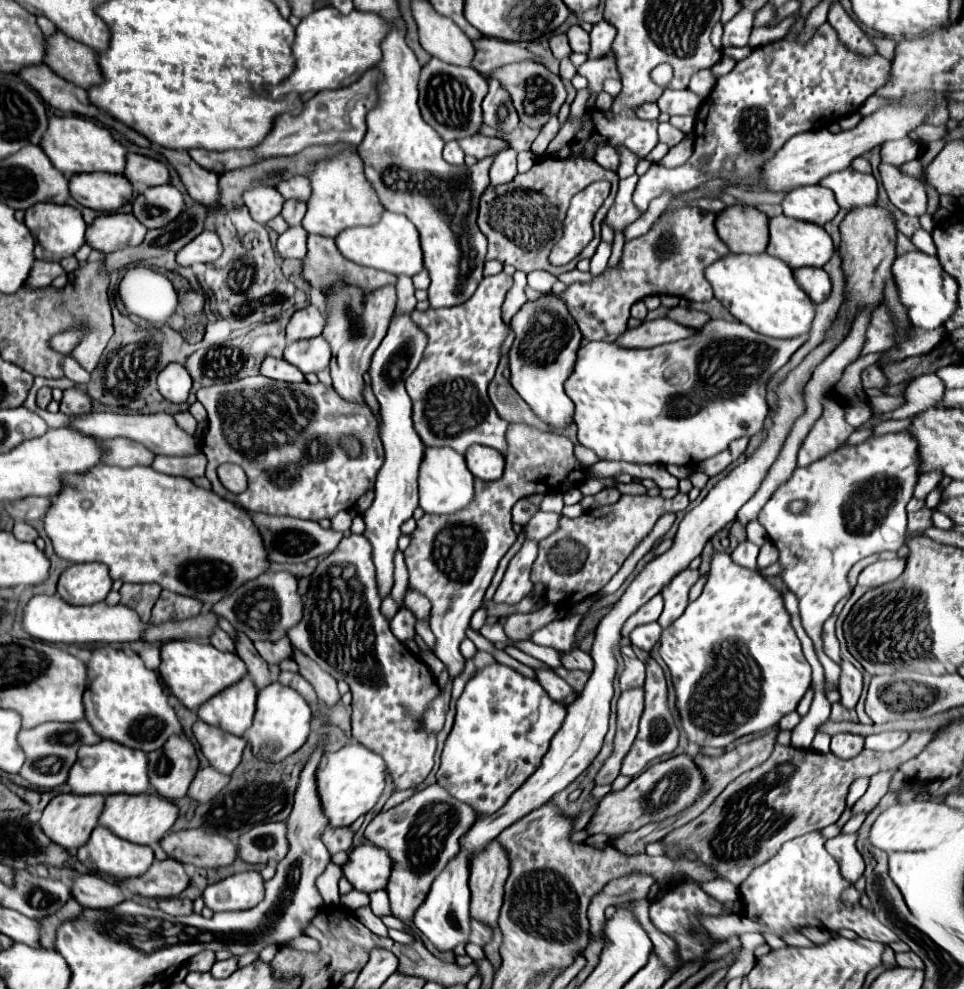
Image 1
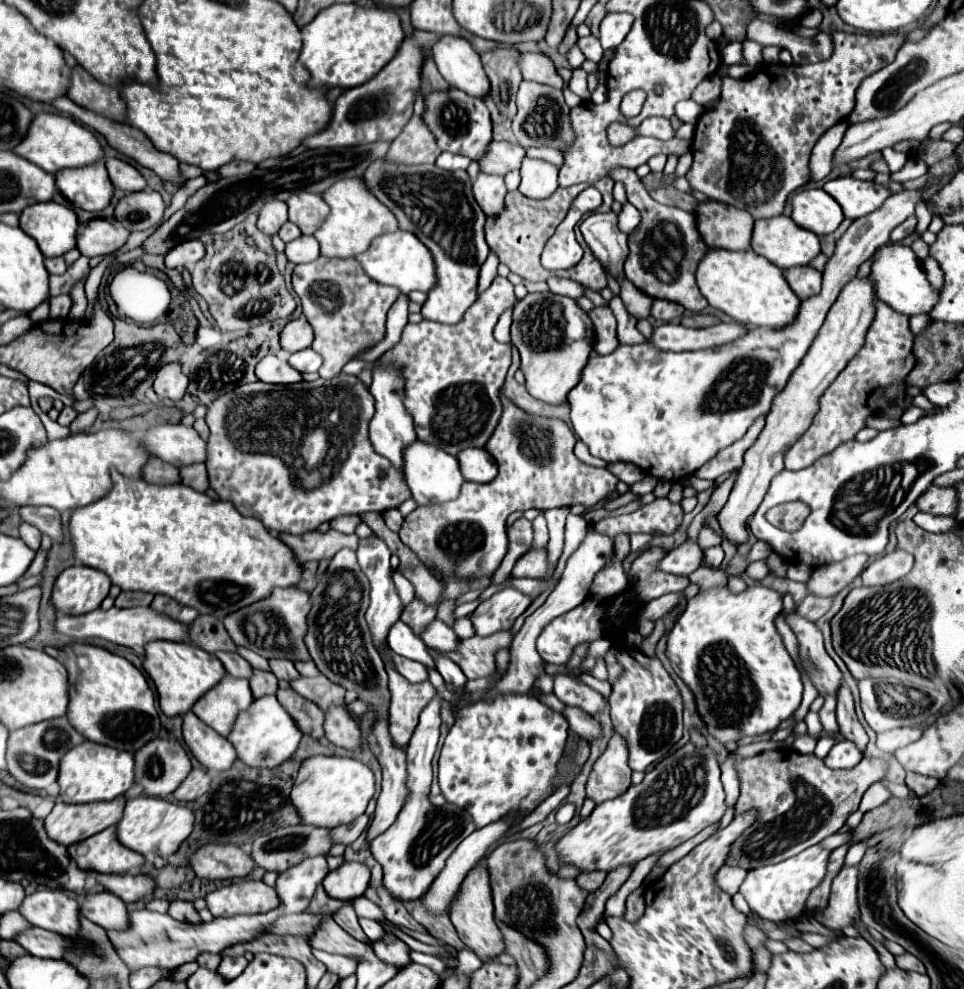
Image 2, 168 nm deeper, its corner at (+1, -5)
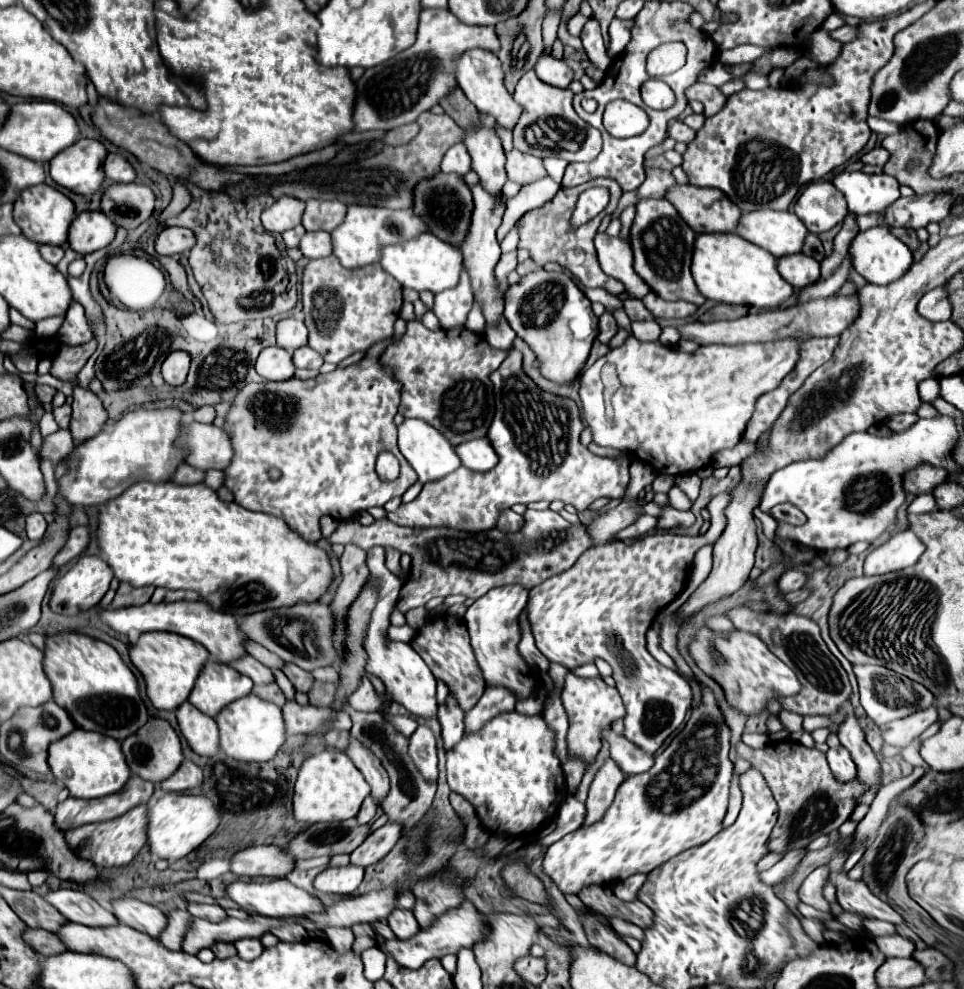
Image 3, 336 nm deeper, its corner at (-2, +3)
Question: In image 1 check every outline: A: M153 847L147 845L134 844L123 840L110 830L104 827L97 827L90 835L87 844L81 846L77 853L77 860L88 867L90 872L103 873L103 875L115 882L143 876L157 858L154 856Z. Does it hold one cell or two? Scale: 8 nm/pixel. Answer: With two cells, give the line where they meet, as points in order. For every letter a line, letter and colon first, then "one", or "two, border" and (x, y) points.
A: one

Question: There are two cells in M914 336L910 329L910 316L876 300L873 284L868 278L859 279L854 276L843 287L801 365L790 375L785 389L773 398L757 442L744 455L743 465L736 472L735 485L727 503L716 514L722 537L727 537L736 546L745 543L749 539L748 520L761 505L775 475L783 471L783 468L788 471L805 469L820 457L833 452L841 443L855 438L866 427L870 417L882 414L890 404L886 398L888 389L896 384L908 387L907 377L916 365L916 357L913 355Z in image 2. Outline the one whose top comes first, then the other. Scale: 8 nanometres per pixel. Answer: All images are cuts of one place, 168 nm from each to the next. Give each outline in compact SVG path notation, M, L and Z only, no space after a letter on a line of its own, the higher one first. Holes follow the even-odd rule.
M854 276L843 287L827 312L826 319L801 365L790 375L785 389L773 398L771 410L766 414L765 426L757 442L745 453L743 465L736 472L735 485L727 503L716 514L722 537L727 537L733 545L739 546L749 539L748 520L761 505L773 477L783 471L785 453L809 429L819 409L819 397L863 346L865 334L873 321L875 301L871 281Z
M881 301L874 302L873 321L865 334L863 346L819 397L819 409L809 429L785 453L785 469L799 471L809 467L820 457L833 452L841 443L855 438L866 427L870 417L882 414L890 404L886 391L896 384L908 387L907 377L916 365L914 336L910 329L910 316L895 311Z

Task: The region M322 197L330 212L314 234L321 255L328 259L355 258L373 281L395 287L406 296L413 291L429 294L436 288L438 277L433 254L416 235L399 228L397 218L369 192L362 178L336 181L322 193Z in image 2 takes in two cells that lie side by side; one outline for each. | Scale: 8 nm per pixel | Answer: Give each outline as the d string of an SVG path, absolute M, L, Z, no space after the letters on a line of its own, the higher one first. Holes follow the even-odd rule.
M348 178L336 181L322 193L329 205L327 220L315 232L314 237L320 245L321 255L328 259L349 259L367 251L372 241L380 235L394 233L399 229L397 218L389 208L369 192L362 178Z
M399 228L394 233L380 235L372 241L367 251L354 258L356 261L360 261L365 273L373 281L395 287L406 296L413 291L429 294L437 286L438 277L433 254L410 231Z

